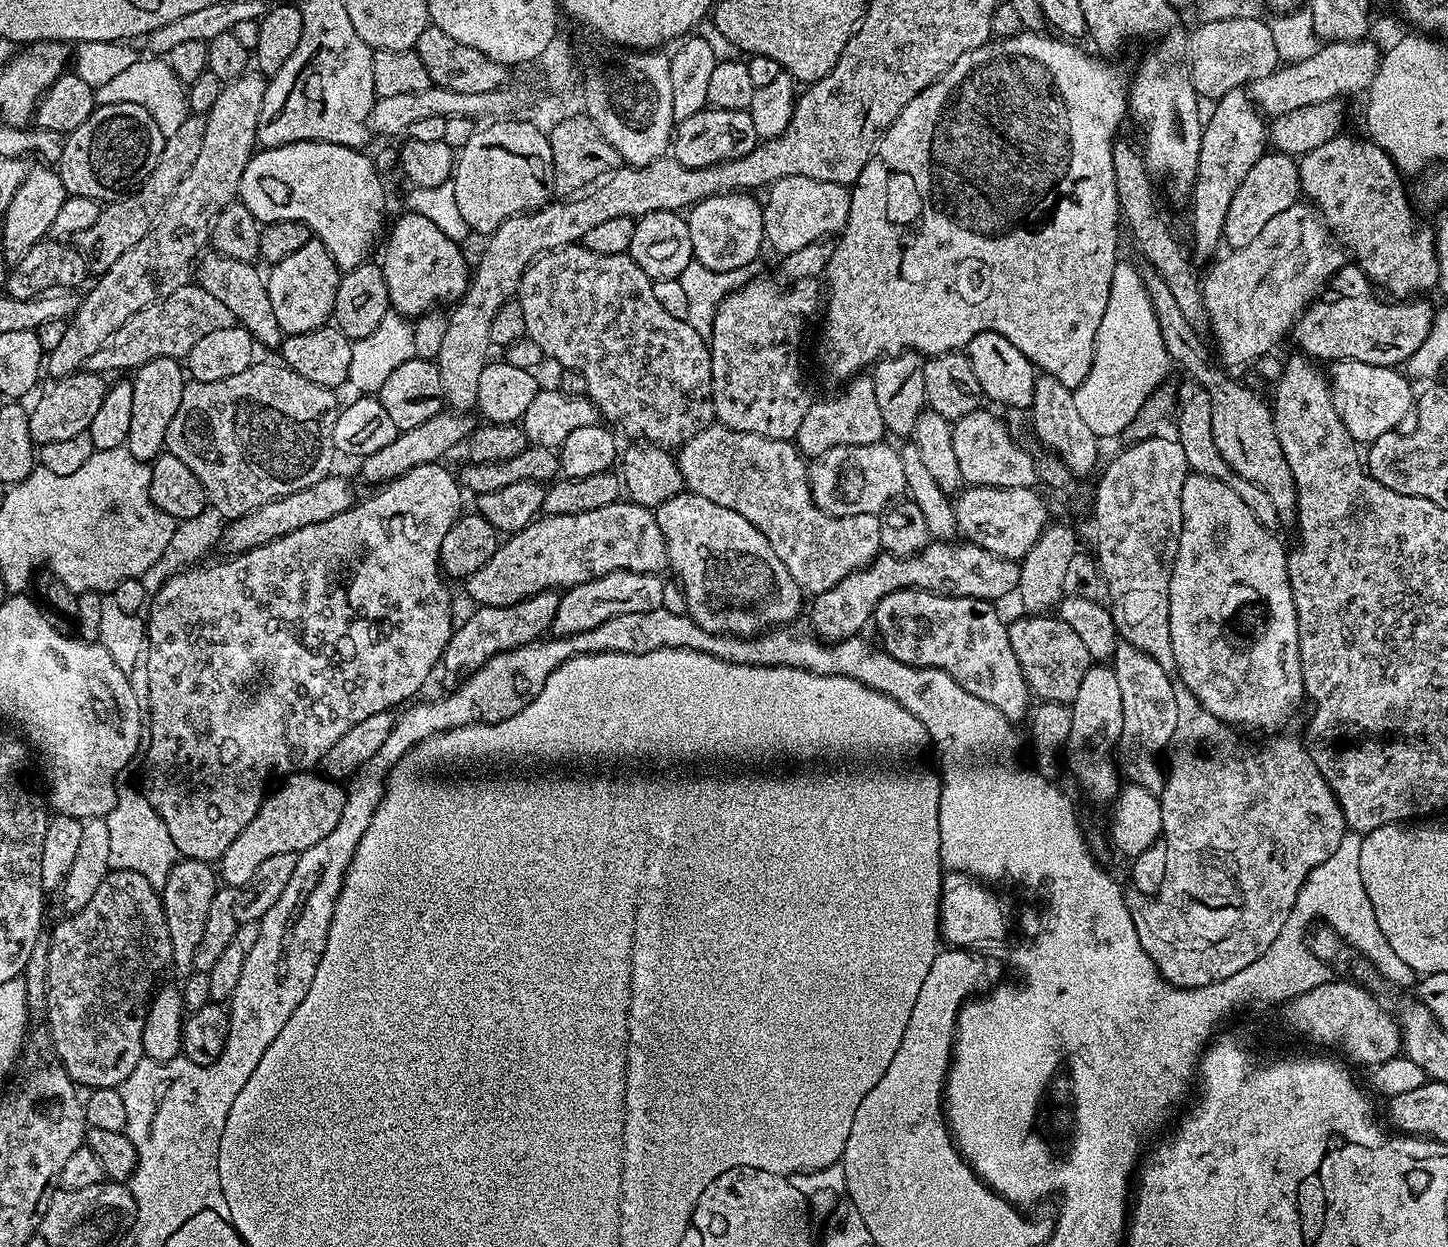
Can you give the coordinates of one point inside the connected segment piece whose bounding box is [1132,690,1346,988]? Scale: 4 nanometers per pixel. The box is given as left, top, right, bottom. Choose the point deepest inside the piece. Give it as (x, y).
(1243, 826)

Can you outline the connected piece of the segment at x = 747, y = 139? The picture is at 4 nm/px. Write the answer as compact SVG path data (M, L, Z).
M706 106L698 114L675 125L670 145L671 159L686 168L709 168L727 160L737 160L750 154L758 146L758 137L748 110L722 110Z

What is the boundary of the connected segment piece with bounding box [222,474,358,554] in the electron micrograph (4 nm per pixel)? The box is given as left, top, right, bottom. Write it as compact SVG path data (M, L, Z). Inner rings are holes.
M326 475L318 482L314 482L314 486L306 486L294 494L286 494L280 500L271 500L260 508L254 508L250 512L245 512L243 516L235 517L224 529L222 548L228 551L225 553L239 554L248 552L252 548L257 548L263 544L270 543L272 540L282 538L294 530L302 530L302 526L314 526L314 522L326 522L326 518L334 518L334 514L342 514L347 508L352 507L353 504L357 503L358 495L356 496L351 482L346 477L336 475Z

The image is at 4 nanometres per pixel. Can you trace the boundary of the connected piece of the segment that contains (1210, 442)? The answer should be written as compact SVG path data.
M1196 390L1192 397L1185 402L1180 408L1180 417L1176 420L1175 439L1180 441L1182 446L1182 454L1186 454L1186 462L1189 469L1195 475L1209 476L1218 482L1222 482L1226 486L1230 486L1230 490L1234 490L1234 494L1238 494L1238 498L1242 498L1242 502L1246 502L1246 506L1250 506L1250 514L1254 514L1254 518L1264 528L1269 530L1277 527L1278 521L1276 511L1274 510L1274 502L1270 502L1270 494L1266 494L1266 490L1262 490L1258 486L1254 486L1254 482L1243 480L1234 469L1228 465L1222 458L1222 454L1218 454L1218 446L1214 446L1214 436L1210 430L1210 406L1212 405L1212 397L1207 391Z

